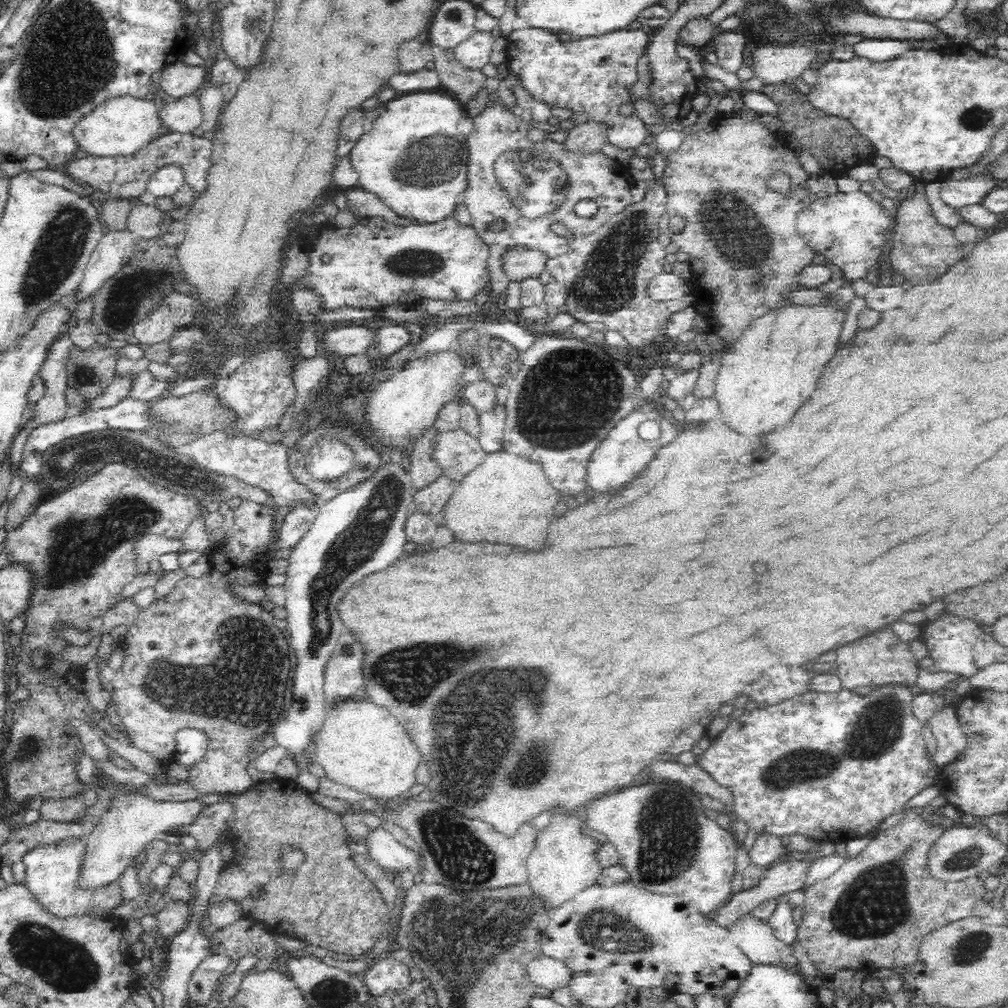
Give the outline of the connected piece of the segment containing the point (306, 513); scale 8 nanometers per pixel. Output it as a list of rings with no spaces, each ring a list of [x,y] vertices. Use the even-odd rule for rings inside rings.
[[[302,505],[294,507],[285,517],[280,528],[278,548],[294,548],[296,543],[308,532],[316,518],[316,512]]]

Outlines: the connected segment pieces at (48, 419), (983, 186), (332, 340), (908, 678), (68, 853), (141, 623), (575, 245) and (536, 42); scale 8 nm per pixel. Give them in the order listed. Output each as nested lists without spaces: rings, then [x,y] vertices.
[[[68,332],[62,335],[62,338],[55,340],[55,343],[52,344],[51,350],[48,352],[48,358],[44,360],[43,367],[40,368],[39,376],[44,382],[45,393],[44,397],[35,404],[35,416],[26,421],[24,425],[22,425],[20,432],[18,432],[11,446],[9,447],[10,459],[13,467],[13,475],[12,480],[10,482],[10,486],[7,490],[7,499],[12,501],[16,494],[18,494],[23,486],[23,478],[25,477],[21,472],[18,472],[18,462],[22,460],[23,454],[23,446],[28,440],[29,434],[34,430],[34,428],[38,428],[38,426],[46,426],[46,424],[56,424],[56,422],[60,422],[60,420],[66,419],[70,413],[68,408],[68,403],[66,402],[66,388],[67,386],[67,374],[65,369],[65,362],[69,353],[69,346],[72,344],[69,339]]]
[[[984,174],[963,179],[948,177],[940,182],[939,194],[948,206],[960,209],[982,203],[984,198],[996,189],[996,182],[996,178]]]
[[[349,325],[319,335],[319,350],[323,353],[353,357],[365,356],[366,350],[376,345],[376,328]]]
[[[886,629],[870,634],[857,642],[838,648],[836,652],[837,676],[843,689],[852,691],[858,687],[878,688],[882,685],[904,685],[915,689],[918,680],[918,662],[908,643],[902,642]]]
[[[86,837],[64,839],[54,844],[40,845],[22,856],[25,865],[25,885],[54,918],[74,918],[84,914],[102,914],[113,912],[122,905],[122,886],[120,881],[113,880],[98,888],[83,888],[80,885],[80,874],[86,858]]]
[[[242,500],[240,506],[236,506],[234,512],[234,524],[226,532],[224,538],[219,541],[217,548],[209,557],[210,572],[202,575],[200,578],[186,576],[179,580],[175,587],[162,600],[156,600],[148,609],[140,611],[138,618],[129,626],[124,640],[124,663],[117,670],[112,678],[112,696],[107,696],[112,708],[115,708],[117,715],[121,720],[121,728],[126,732],[126,740],[130,747],[137,748],[154,756],[160,763],[169,764],[174,759],[177,750],[177,735],[184,728],[191,728],[196,732],[202,732],[206,737],[206,754],[197,763],[187,766],[189,777],[187,781],[198,791],[198,796],[204,796],[212,793],[230,793],[240,794],[244,792],[252,783],[250,775],[247,773],[247,765],[250,762],[248,757],[250,742],[260,739],[260,735],[264,732],[270,733],[270,730],[280,722],[280,715],[284,712],[284,694],[288,688],[288,674],[290,674],[290,660],[288,660],[288,642],[284,638],[284,634],[280,630],[276,630],[276,626],[272,624],[274,617],[267,611],[264,611],[262,604],[249,604],[241,601],[236,595],[228,594],[228,586],[230,584],[238,584],[242,586],[250,586],[255,583],[263,583],[267,578],[266,560],[268,559],[266,544],[271,540],[275,518],[277,514],[274,505],[268,503],[260,503],[254,500]]]
[[[652,130],[647,132],[644,144],[650,148],[649,166],[654,174],[644,200],[612,215],[590,235],[572,240],[568,250],[557,258],[549,259],[546,266],[553,280],[563,284],[570,292],[565,303],[576,320],[586,325],[602,322],[606,330],[616,330],[628,344],[641,349],[648,348],[655,336],[664,333],[671,315],[666,303],[652,300],[647,293],[648,282],[665,274],[664,266],[667,265],[665,247],[657,239],[661,235],[660,217],[665,211],[667,195],[662,175],[666,160],[658,151]]]
[[[516,28],[507,36],[506,63],[512,74],[520,77],[522,85],[540,101],[546,101],[550,107],[564,108],[573,112],[571,120],[575,125],[588,122],[607,122],[612,126],[620,116],[620,106],[630,102],[628,88],[637,82],[638,58],[645,54],[651,40],[652,31],[645,29],[620,29],[598,36],[587,36],[574,41],[562,41],[550,31],[538,28]]]

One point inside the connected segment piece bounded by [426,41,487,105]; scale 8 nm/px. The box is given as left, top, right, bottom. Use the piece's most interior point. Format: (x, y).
(462, 83)

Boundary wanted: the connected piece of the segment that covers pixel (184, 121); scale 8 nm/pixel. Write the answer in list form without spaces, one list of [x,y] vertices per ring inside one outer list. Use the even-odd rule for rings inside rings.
[[[198,93],[167,103],[158,111],[158,119],[170,133],[191,134],[203,122]]]

